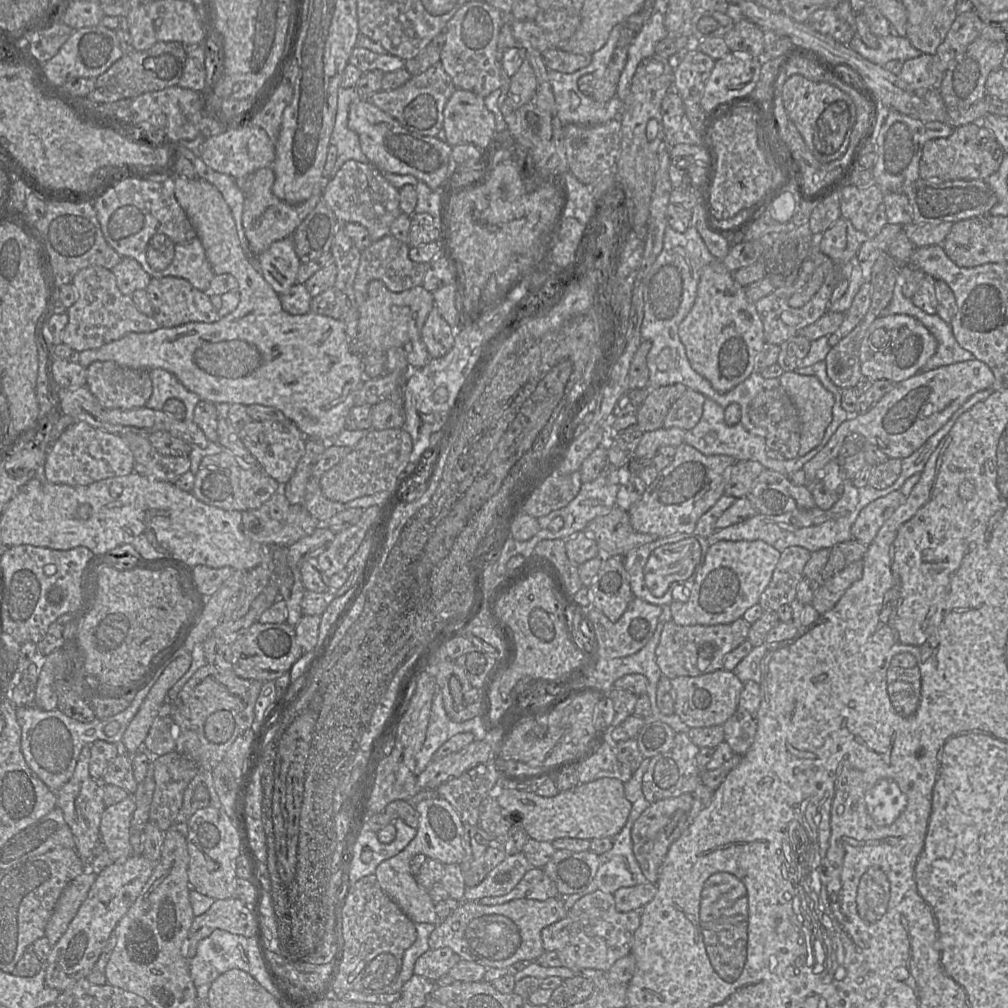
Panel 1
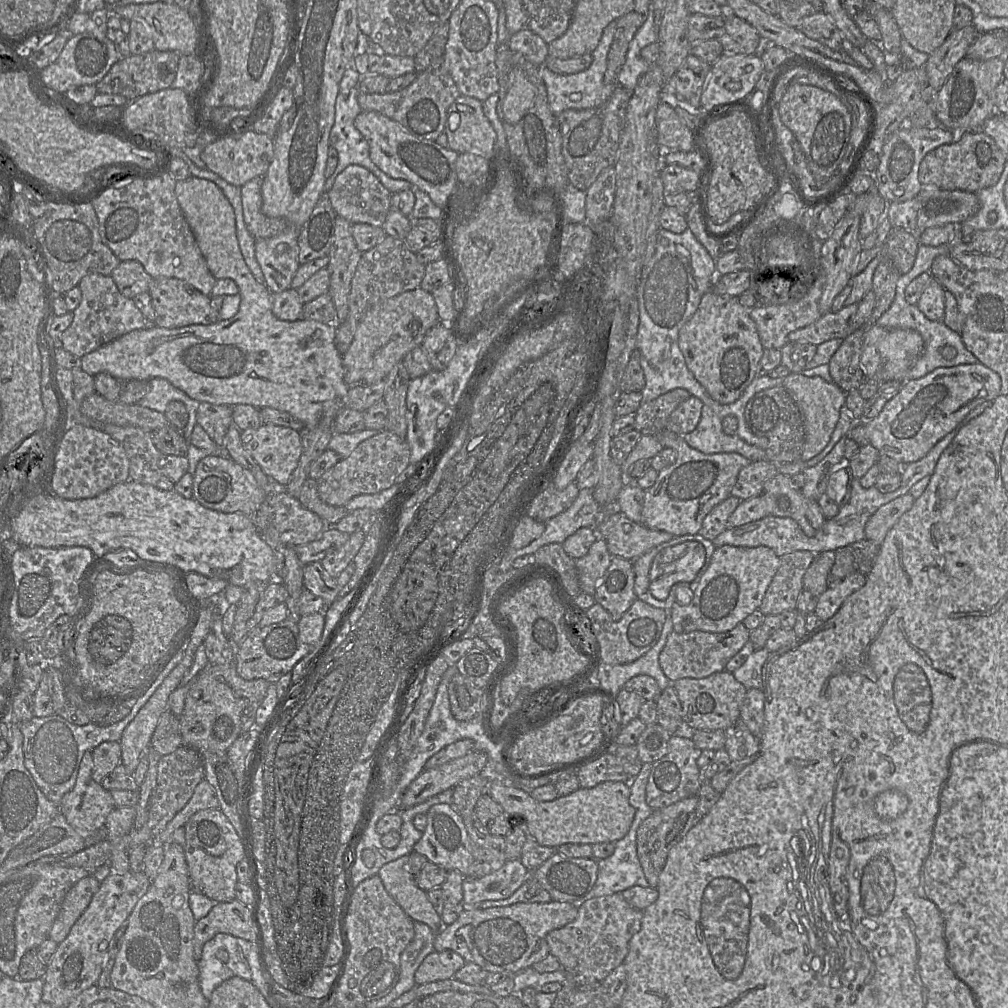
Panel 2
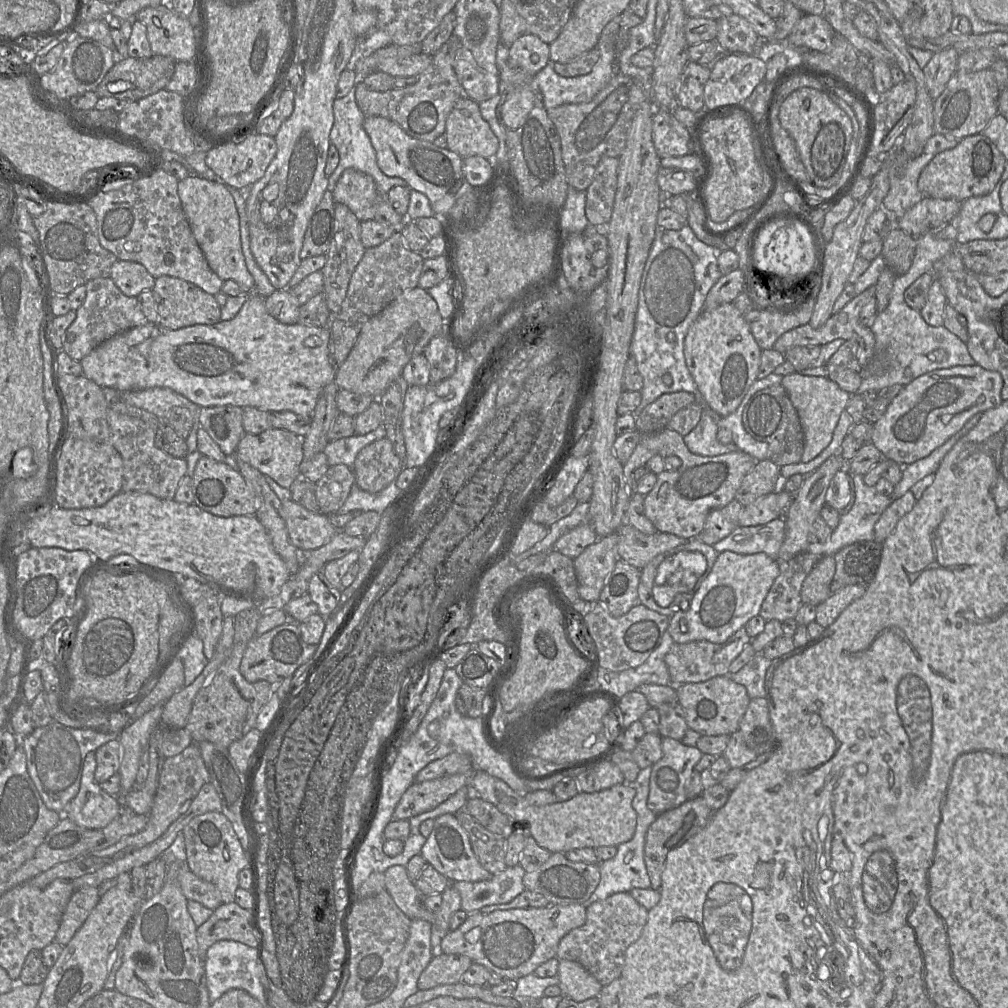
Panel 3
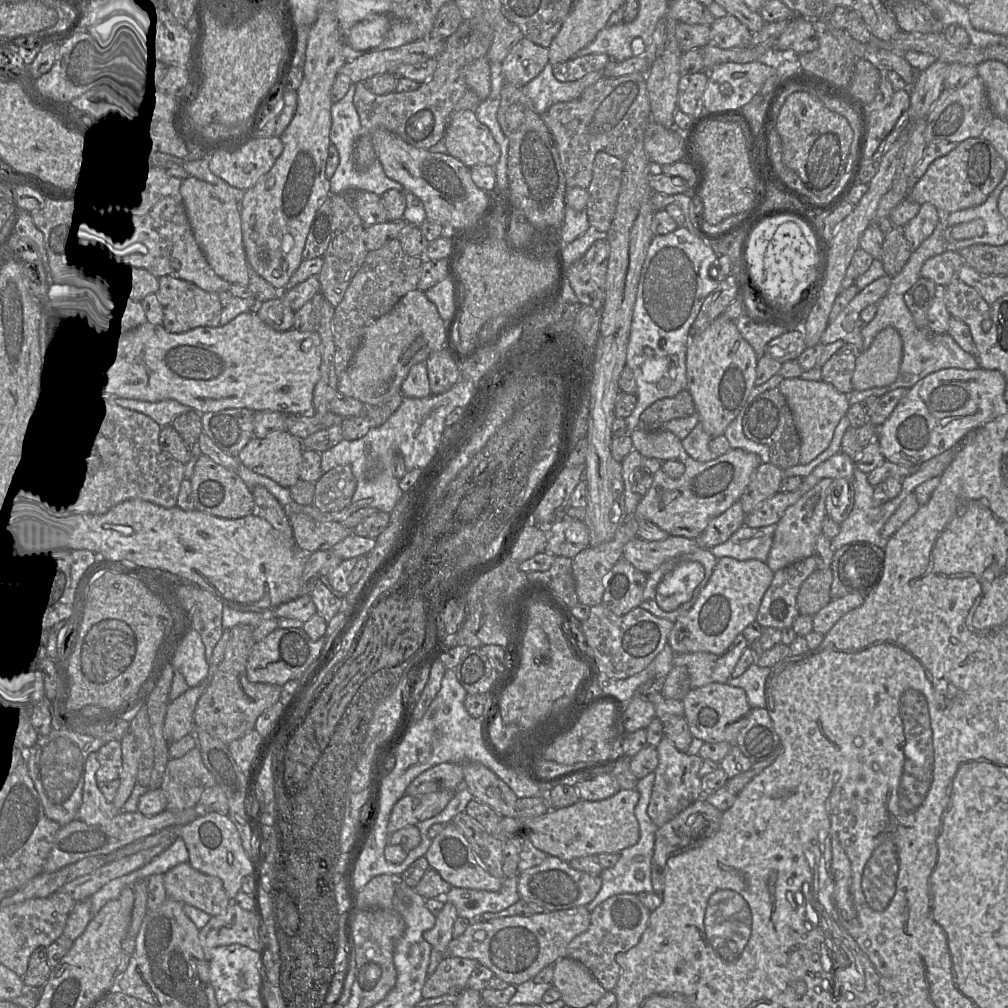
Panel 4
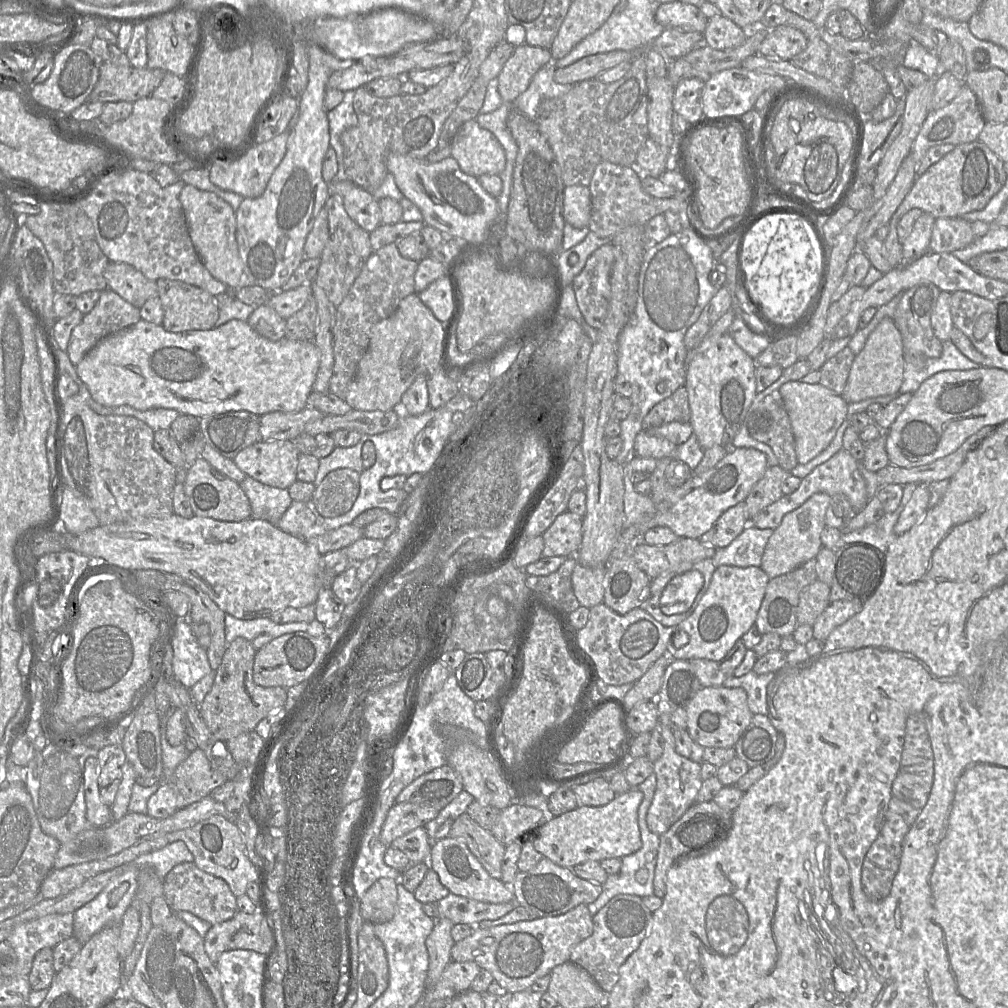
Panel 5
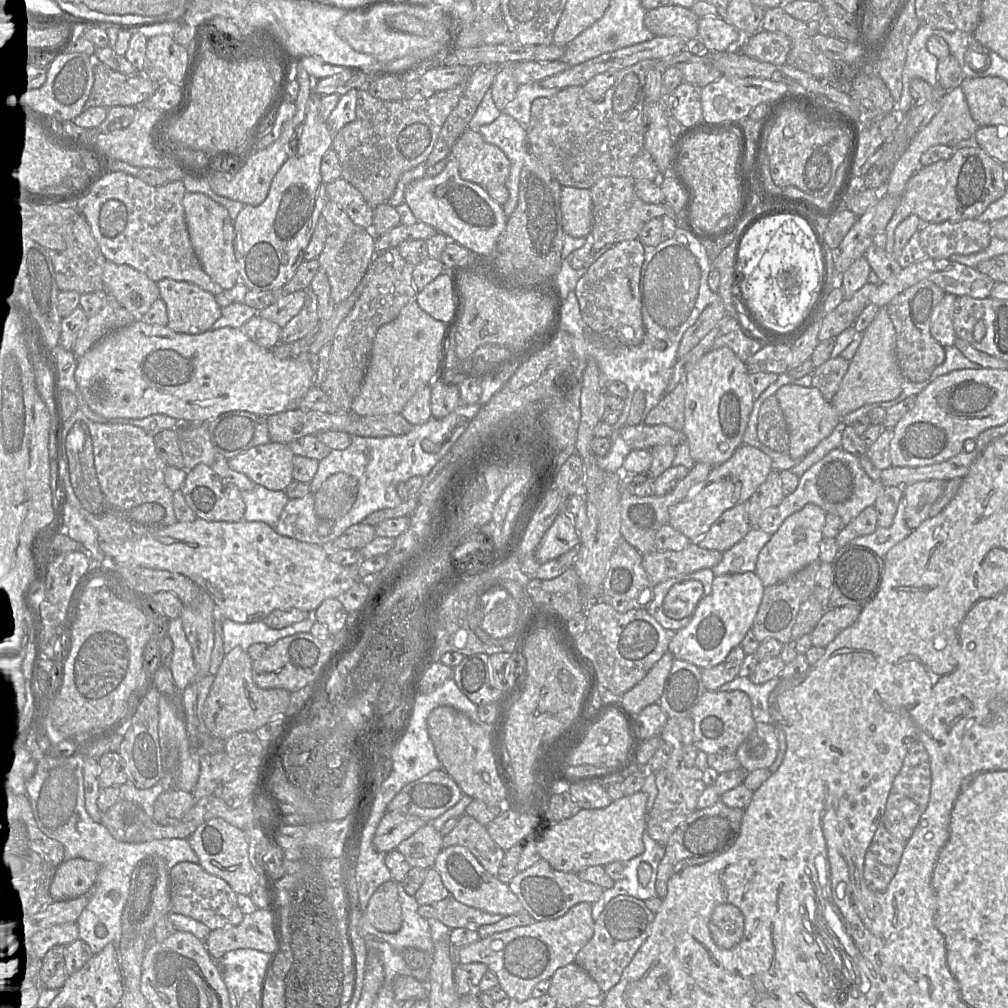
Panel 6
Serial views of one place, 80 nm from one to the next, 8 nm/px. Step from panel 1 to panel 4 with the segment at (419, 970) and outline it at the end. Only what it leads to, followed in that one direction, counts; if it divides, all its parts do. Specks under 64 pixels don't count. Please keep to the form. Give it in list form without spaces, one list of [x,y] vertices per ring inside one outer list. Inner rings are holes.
[[[444,957],[422,988],[422,998],[434,998],[447,994],[459,994],[479,963],[474,959]]]

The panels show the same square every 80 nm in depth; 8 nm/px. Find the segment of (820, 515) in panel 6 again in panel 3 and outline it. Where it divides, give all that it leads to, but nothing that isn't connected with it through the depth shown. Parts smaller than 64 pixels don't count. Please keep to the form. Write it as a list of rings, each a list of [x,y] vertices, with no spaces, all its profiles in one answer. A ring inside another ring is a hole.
[[[838,452],[830,456],[815,471],[805,476],[804,483],[795,494],[795,498],[785,515],[785,537],[776,558],[779,562],[787,561],[799,553],[808,552],[810,527],[826,504],[825,496],[830,482],[841,468],[846,468],[846,461]]]

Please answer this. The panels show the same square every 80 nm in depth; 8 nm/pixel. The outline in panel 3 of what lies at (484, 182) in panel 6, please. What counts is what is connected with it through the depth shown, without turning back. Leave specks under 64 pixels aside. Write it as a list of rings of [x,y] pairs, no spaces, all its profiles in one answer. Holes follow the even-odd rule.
[[[461,97],[445,124],[447,148],[462,158],[481,156],[490,161],[498,151],[498,139],[483,119],[479,103]]]

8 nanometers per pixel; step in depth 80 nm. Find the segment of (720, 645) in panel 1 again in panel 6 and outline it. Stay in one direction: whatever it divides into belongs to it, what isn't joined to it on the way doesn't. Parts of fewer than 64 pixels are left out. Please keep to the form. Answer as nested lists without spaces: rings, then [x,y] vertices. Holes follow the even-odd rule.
[[[738,645],[729,652],[721,663],[713,667],[702,668],[701,678],[706,690],[718,690],[720,686],[736,678],[745,655],[742,646]]]

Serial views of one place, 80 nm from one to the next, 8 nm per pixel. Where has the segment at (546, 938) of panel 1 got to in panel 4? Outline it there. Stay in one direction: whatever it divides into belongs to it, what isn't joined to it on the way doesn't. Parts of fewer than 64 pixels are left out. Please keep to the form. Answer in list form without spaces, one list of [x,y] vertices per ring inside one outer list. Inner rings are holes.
[[[636,894],[612,896],[590,913],[589,928],[568,944],[565,956],[582,963],[606,991],[613,991],[620,976],[616,955],[628,951],[639,942],[648,926],[650,914],[651,911]]]

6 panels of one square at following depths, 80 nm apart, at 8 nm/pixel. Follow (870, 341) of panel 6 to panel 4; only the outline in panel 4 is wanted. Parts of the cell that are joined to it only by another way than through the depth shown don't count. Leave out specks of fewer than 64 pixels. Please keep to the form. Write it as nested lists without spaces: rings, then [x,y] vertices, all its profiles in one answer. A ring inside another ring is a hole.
[[[893,327],[881,330],[868,349],[856,358],[852,385],[855,391],[863,391],[892,384],[898,377],[903,355],[903,343],[898,331]]]

